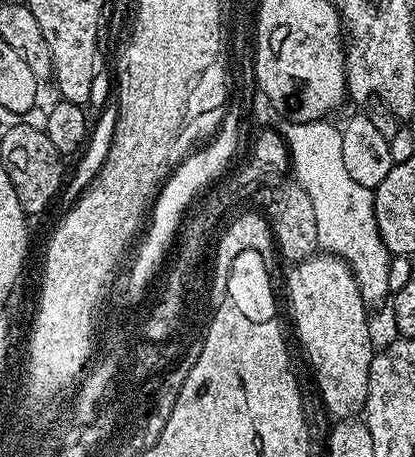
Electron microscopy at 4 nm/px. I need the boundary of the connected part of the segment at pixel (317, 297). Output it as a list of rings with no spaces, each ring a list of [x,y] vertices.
[[[314,254],[303,262],[294,264],[287,275],[287,303],[291,306],[291,319],[295,322],[295,335],[311,362],[319,395],[336,420],[342,421],[358,416],[366,408],[369,393],[369,369],[377,350],[371,344],[371,327],[367,324],[368,304],[363,302],[357,281],[349,265],[336,255]]]

